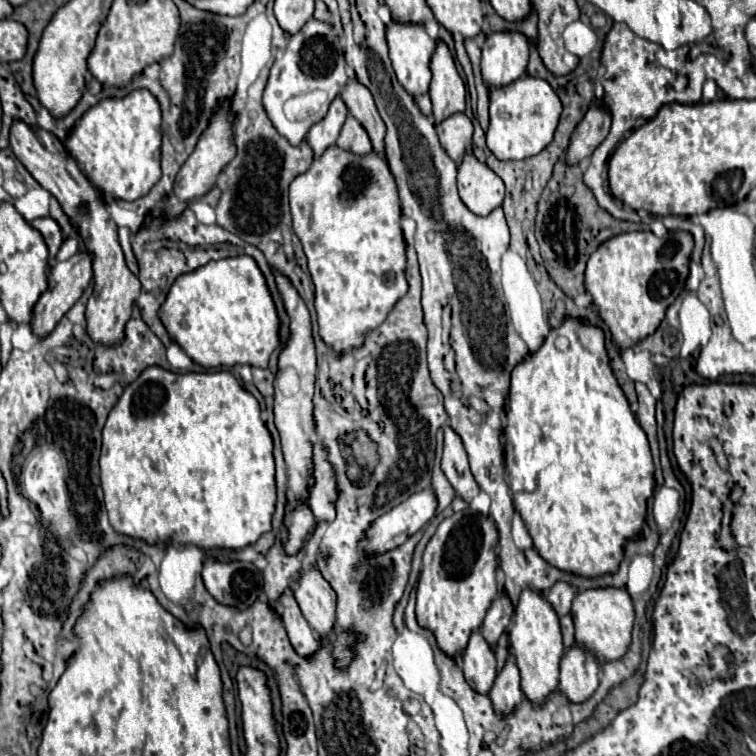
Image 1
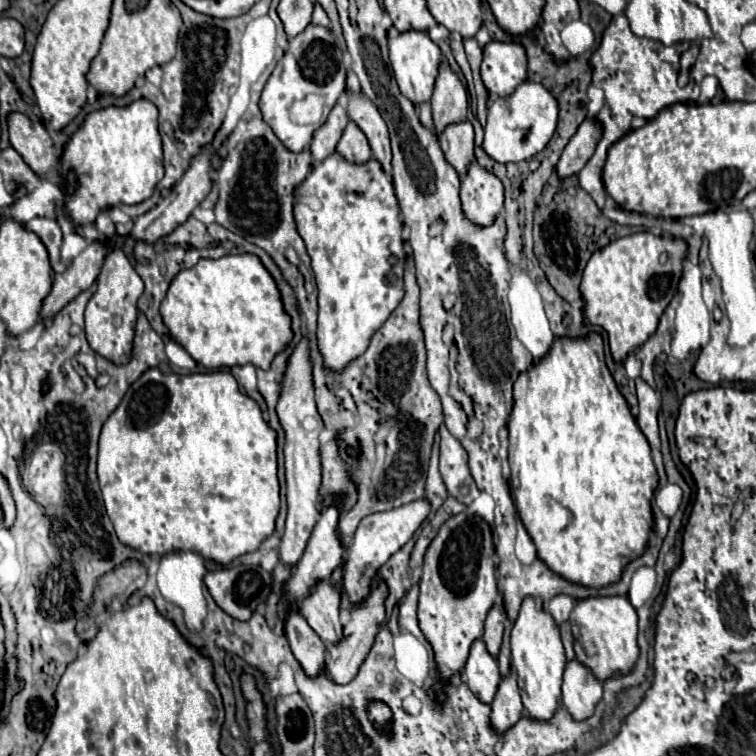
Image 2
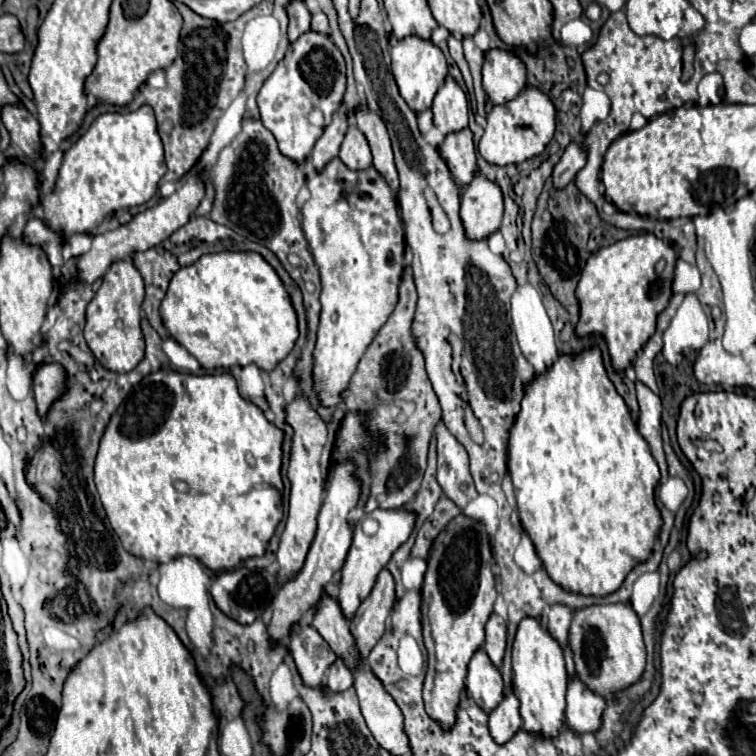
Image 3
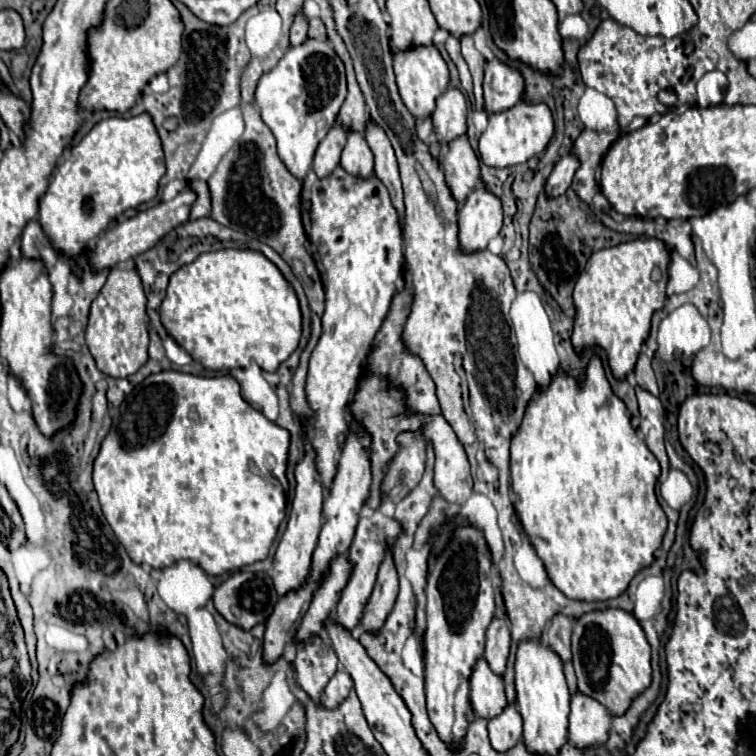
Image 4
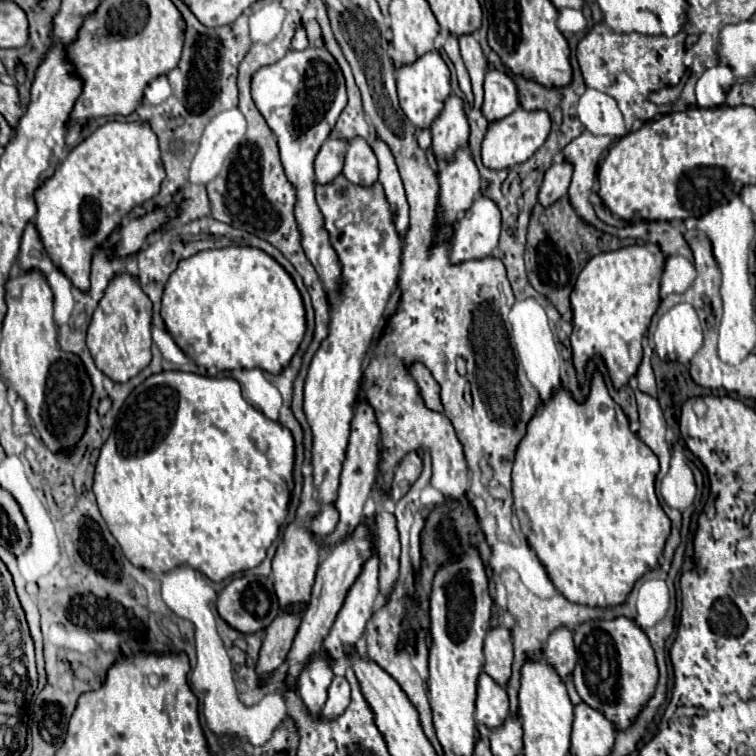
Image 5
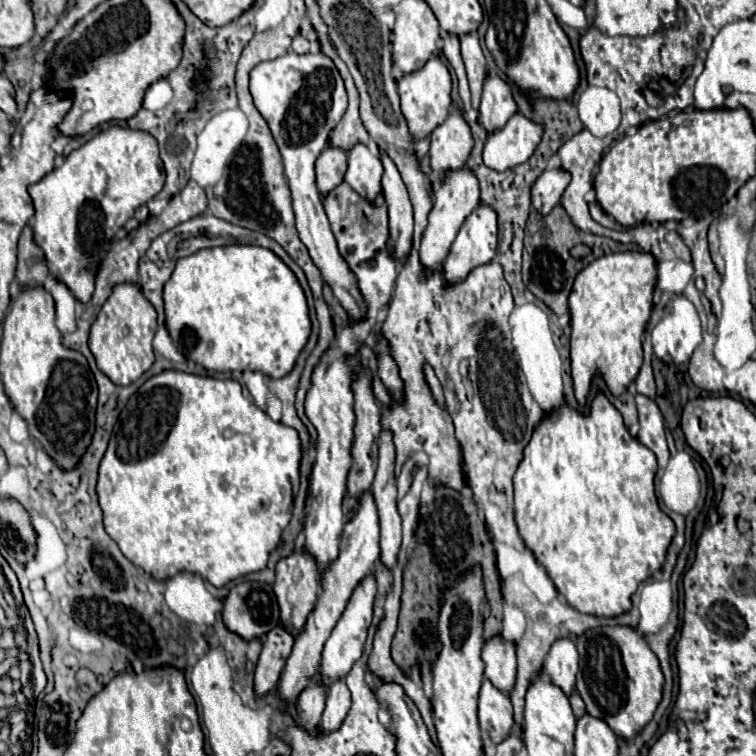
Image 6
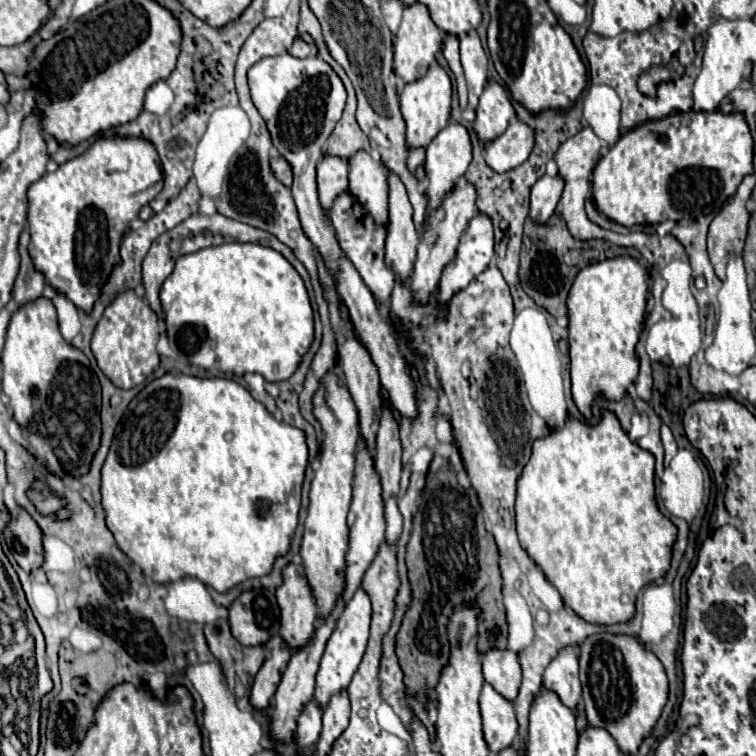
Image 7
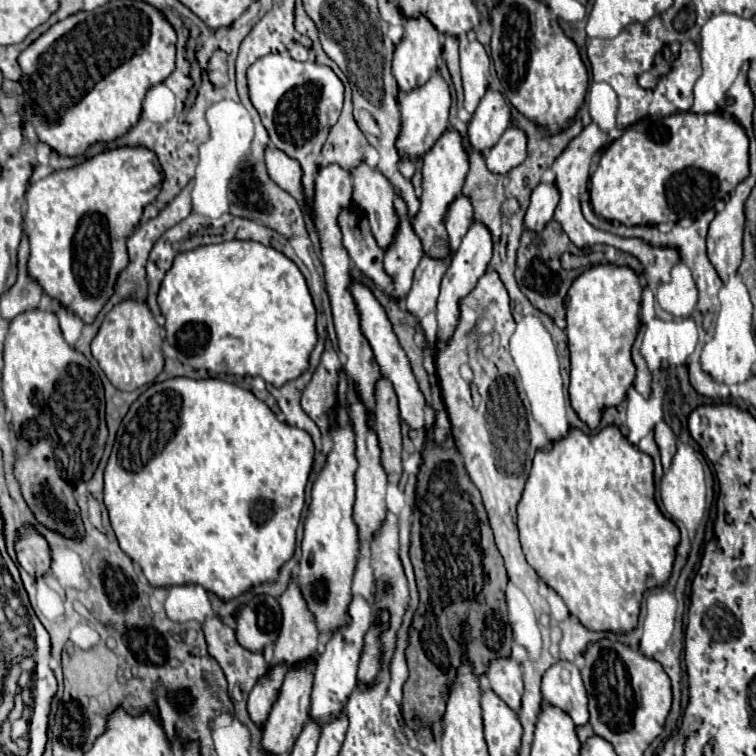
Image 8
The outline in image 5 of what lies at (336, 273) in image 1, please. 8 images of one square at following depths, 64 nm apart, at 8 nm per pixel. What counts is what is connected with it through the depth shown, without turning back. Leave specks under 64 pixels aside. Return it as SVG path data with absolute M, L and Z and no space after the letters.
M338 174L332 182L328 184L316 184L316 202L324 218L324 230L330 236L330 244L338 256L342 274L338 282L336 294L330 294L330 326L328 326L328 336L322 340L318 352L314 354L306 384L304 384L304 412L312 428L312 468L314 468L314 484L318 490L318 500L320 500L320 514L312 520L310 530L322 542L326 534L330 534L338 522L338 512L334 510L334 500L336 500L336 490L338 490L338 480L340 480L340 470L344 462L344 452L348 444L348 434L350 434L350 420L354 416L354 402L360 394L360 378L362 378L362 364L366 358L366 352L374 344L374 338L382 330L382 320L386 318L386 306L390 302L392 290L398 286L398 276L400 276L400 256L402 256L402 238L394 228L394 214L392 208L386 200L384 188L380 182L374 182L372 186L360 186L352 184L350 180L344 178L344 174Z

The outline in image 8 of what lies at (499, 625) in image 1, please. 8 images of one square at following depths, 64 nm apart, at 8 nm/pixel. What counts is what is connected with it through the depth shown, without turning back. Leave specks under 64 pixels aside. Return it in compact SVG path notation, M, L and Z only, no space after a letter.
M508 656L508 658L492 658L488 662L486 678L490 682L490 688L512 708L520 708L520 698L524 692L522 686L522 668L520 664Z

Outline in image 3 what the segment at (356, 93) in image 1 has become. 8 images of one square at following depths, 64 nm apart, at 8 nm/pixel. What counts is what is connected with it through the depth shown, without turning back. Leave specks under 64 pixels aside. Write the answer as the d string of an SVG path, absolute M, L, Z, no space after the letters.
M360 106L354 110L354 120L370 144L370 150L374 156L374 162L372 162L374 168L386 178L386 182L396 192L398 190L398 174L396 174L394 156L392 156L392 148L390 148L390 136L388 136L388 130L386 130L382 118L376 112L372 112L370 108Z

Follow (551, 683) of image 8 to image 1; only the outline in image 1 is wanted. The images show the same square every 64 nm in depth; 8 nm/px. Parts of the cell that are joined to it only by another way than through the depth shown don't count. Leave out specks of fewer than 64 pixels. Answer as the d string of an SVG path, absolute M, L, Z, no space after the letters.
M556 582L548 592L546 592L546 598L548 602L554 606L554 610L558 612L558 616L564 616L570 612L570 604L572 604L572 598L576 596L576 590L568 584L568 582Z

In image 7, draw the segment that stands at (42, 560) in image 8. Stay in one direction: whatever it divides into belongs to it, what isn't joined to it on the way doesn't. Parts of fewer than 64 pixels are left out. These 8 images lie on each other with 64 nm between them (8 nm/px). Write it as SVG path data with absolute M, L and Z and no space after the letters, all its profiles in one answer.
M18 508L16 516L10 518L4 536L20 568L30 572L42 564L42 532L24 508Z

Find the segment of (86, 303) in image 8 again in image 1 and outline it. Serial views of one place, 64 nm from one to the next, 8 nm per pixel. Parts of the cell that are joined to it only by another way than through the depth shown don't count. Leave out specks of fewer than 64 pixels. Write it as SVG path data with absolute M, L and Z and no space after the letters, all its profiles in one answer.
M142 88L122 98L104 98L72 128L66 150L84 164L88 178L106 194L136 200L160 180L160 124L162 110L156 96Z

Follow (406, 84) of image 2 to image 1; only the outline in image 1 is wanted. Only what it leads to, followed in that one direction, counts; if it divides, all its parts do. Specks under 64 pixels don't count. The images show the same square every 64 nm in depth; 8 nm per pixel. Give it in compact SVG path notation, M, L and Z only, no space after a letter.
M392 22L386 28L388 48L392 68L396 72L398 82L412 94L428 92L430 86L430 70L428 62L432 56L434 40L426 34L422 24L412 22Z

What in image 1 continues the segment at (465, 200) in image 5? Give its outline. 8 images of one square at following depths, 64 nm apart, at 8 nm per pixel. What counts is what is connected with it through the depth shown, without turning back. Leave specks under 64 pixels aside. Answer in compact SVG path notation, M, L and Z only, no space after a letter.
M456 112L436 124L436 132L448 156L454 162L460 162L464 150L470 148L472 142L472 122L462 112Z

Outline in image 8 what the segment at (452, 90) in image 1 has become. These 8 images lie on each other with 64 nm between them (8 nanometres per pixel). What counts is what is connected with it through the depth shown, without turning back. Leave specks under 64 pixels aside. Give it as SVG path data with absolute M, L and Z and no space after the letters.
M448 128L422 158L422 176L424 176L422 196L420 196L422 208L420 208L420 214L412 220L412 226L422 240L424 252L428 252L430 256L444 256L446 254L446 248L436 248L434 242L438 238L446 238L446 230L442 226L442 220L444 220L448 204L462 192L466 172L468 172L468 152L462 144L462 136L458 130Z

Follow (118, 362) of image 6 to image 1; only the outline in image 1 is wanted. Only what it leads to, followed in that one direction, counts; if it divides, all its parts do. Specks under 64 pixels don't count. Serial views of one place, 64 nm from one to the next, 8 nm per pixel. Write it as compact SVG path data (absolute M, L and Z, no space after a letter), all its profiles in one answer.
M14 122L10 130L10 148L26 166L26 170L34 176L34 180L58 200L72 226L80 232L86 250L92 254L94 294L88 298L85 311L87 333L102 344L120 342L124 336L124 324L128 322L132 312L132 304L140 294L140 280L128 270L124 262L124 254L118 244L116 222L110 218L104 204L98 200L90 180L80 174L80 168L70 158L64 144L50 136L46 130L32 130L30 126L24 126L24 122Z

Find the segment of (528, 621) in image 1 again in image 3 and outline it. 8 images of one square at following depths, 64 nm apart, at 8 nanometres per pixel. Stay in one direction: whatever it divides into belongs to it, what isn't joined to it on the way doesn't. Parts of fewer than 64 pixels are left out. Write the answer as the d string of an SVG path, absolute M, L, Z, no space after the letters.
M526 616L516 630L512 644L512 670L514 670L514 692L520 698L520 716L528 732L538 732L544 736L558 734L564 722L564 694L568 684L568 674L564 668L564 656L560 642L550 634L550 630L536 616Z

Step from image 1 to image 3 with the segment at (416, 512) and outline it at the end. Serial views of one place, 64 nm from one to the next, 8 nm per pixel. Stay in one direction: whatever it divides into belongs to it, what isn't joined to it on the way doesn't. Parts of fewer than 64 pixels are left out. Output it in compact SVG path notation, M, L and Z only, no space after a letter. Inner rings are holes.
M374 510L354 524L352 546L350 546L346 562L342 566L342 586L340 586L340 594L338 594L340 608L346 616L352 616L356 612L356 608L360 606L360 602L370 594L380 570L388 564L390 556L398 550L398 546L402 546L410 538L416 518L418 518L418 514L412 510ZM370 520L376 522L374 532L368 532Z

